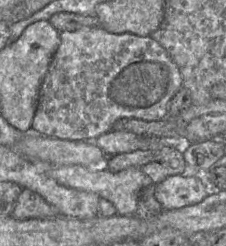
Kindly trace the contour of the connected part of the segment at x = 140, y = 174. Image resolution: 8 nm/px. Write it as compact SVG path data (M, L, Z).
M64 165L52 167L48 174L57 183L84 191L96 193L101 198L111 201L117 210L117 215L134 215L140 192L147 184L153 184L141 168L129 167L119 172L111 172L108 168L93 170L81 165Z

